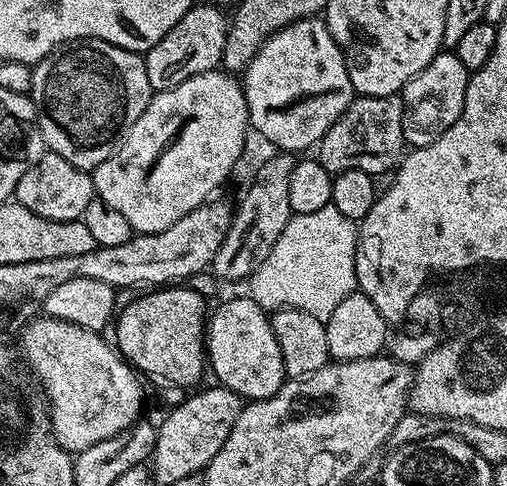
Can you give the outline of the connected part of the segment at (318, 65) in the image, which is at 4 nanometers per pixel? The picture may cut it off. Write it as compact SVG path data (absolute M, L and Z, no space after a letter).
M323 17L303 18L270 36L262 48L242 71L242 85L248 109L248 125L256 130L280 152L308 152L324 138L324 133L346 112L352 103L354 91L350 84L350 72L346 72L344 51L328 31Z

